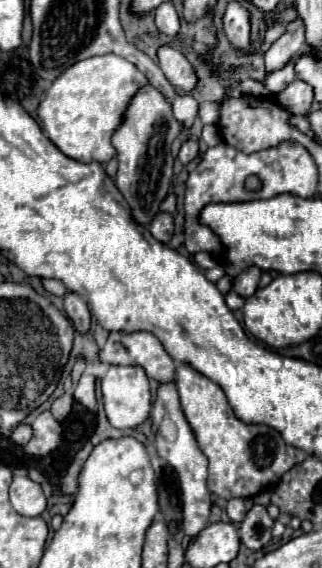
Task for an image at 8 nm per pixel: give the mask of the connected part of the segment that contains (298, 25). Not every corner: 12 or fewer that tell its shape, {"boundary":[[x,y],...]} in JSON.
{"boundary":[[303,18],[265,52],[267,70],[283,68],[303,50]]}

